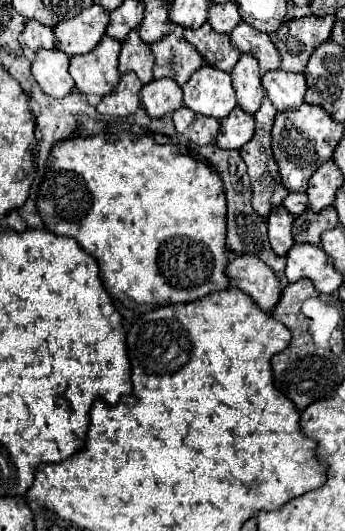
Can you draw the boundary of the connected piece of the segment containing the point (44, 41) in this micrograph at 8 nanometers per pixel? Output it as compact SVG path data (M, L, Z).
M27 21L25 31L19 37L19 43L23 49L39 51L39 49L53 49L55 47L55 33L47 25L39 21Z

